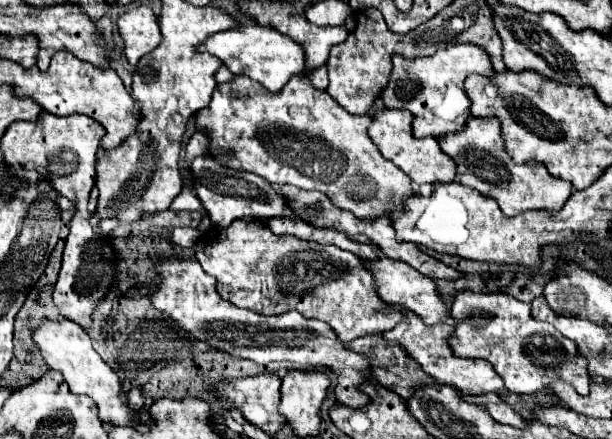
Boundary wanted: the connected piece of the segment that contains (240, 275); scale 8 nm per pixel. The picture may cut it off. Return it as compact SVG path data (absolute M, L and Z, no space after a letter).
M236 219L228 227L212 227L200 235L194 251L202 269L216 279L220 297L258 315L282 315L296 309L304 317L326 321L344 343L408 321L404 313L392 311L378 297L374 275L362 257L334 245L274 235L258 219Z

